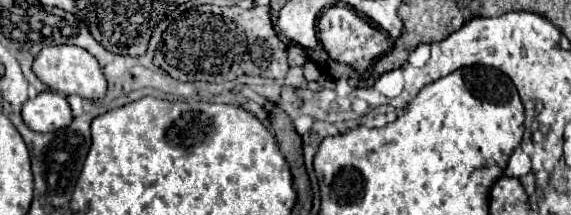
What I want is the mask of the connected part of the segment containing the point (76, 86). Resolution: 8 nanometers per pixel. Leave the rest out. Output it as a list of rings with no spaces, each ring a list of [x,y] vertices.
[[[46,46],[44,50],[40,50],[38,58],[34,60],[34,72],[36,76],[54,92],[58,94],[78,94],[80,98],[88,98],[88,100],[102,100],[106,96],[106,88],[108,82],[102,74],[102,68],[98,66],[98,60],[84,48],[80,46]]]

